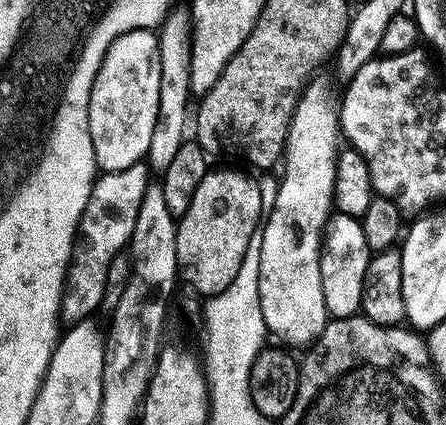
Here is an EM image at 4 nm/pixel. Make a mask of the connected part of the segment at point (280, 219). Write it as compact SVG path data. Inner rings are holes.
M308 82L295 107L291 124L287 130L285 164L283 179L278 180L279 188L273 205L266 212L265 222L261 227L261 261L259 262L259 300L265 325L280 344L288 348L310 348L315 338L323 332L328 321L325 293L321 289L321 265L319 249L321 232L327 225L333 211L335 198L335 138L341 135L339 117L334 106L330 107L331 97L323 83Z

